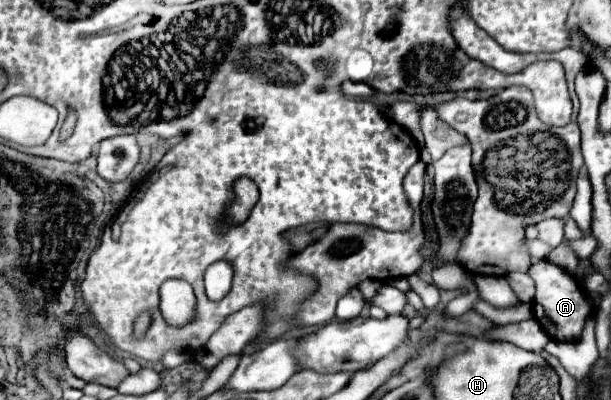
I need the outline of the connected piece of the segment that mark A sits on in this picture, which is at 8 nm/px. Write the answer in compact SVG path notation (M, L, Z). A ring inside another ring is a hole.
M539 261L531 267L529 275L535 279L535 285L537 285L537 293L533 299L533 311L535 311L537 321L545 327L547 335L561 343L579 343L585 321L593 317L595 313L595 307L589 305L587 293L579 287L575 277L571 277L569 273L565 273L553 263Z

